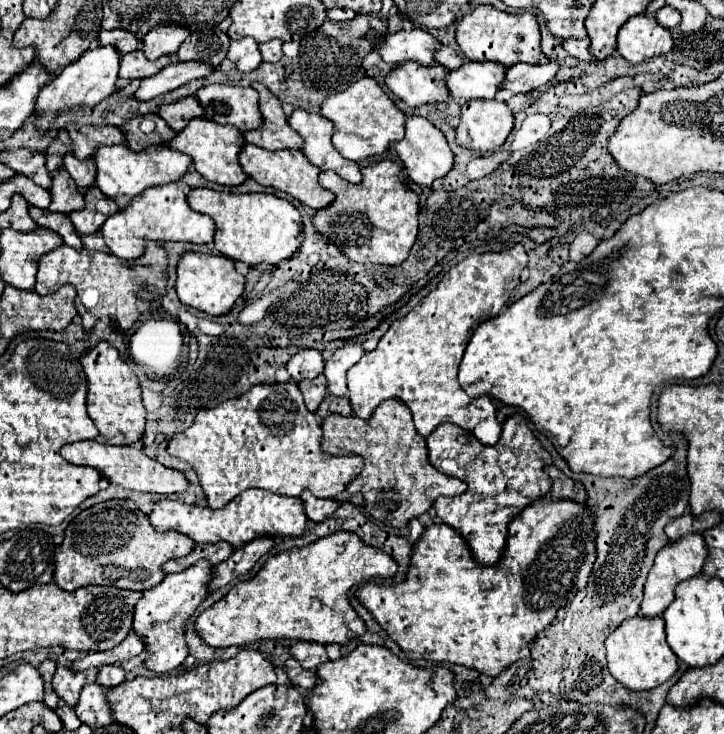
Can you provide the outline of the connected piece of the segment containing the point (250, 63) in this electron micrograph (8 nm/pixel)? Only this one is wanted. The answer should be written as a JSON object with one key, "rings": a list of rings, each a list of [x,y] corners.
{"rings":[[[241,38],[237,42],[231,42],[227,58],[243,72],[251,72],[261,64],[261,52],[253,38]]]}

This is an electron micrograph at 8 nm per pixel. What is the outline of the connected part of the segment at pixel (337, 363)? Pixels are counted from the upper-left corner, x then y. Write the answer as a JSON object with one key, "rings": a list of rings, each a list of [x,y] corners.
{"rings":[[[349,340],[345,346],[337,348],[333,356],[325,362],[325,378],[329,394],[333,396],[347,396],[347,370],[359,362],[359,358],[365,354],[363,346],[359,342]]]}

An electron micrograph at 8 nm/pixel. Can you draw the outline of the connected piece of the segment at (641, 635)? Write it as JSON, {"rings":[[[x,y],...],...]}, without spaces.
{"rings":[[[635,616],[623,622],[615,632],[605,640],[607,648],[607,666],[611,676],[629,690],[651,690],[669,680],[677,672],[677,656],[665,640],[663,618],[641,618]]]}

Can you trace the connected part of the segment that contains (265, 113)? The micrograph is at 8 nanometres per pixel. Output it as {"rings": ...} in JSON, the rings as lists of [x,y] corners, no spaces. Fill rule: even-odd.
{"rings":[[[253,84],[253,88],[259,92],[259,112],[263,116],[263,124],[257,130],[245,132],[245,142],[267,150],[301,148],[303,140],[287,124],[287,116],[281,108],[279,98],[273,92],[269,92],[269,88],[265,88],[263,84]]]}

